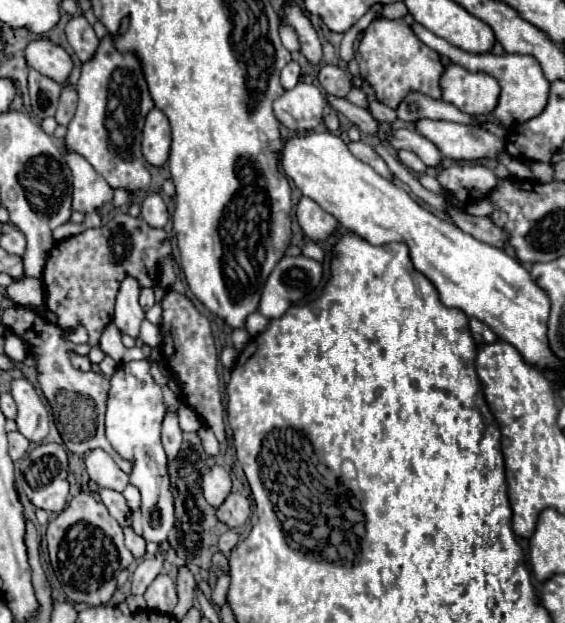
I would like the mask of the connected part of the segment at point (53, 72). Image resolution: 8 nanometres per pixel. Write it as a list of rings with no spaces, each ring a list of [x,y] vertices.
[[[40,39],[40,41],[30,43],[30,47],[26,47],[24,55],[26,55],[28,67],[50,77],[52,81],[56,81],[62,87],[68,83],[68,77],[72,73],[72,59],[62,47],[50,43],[46,39]]]

